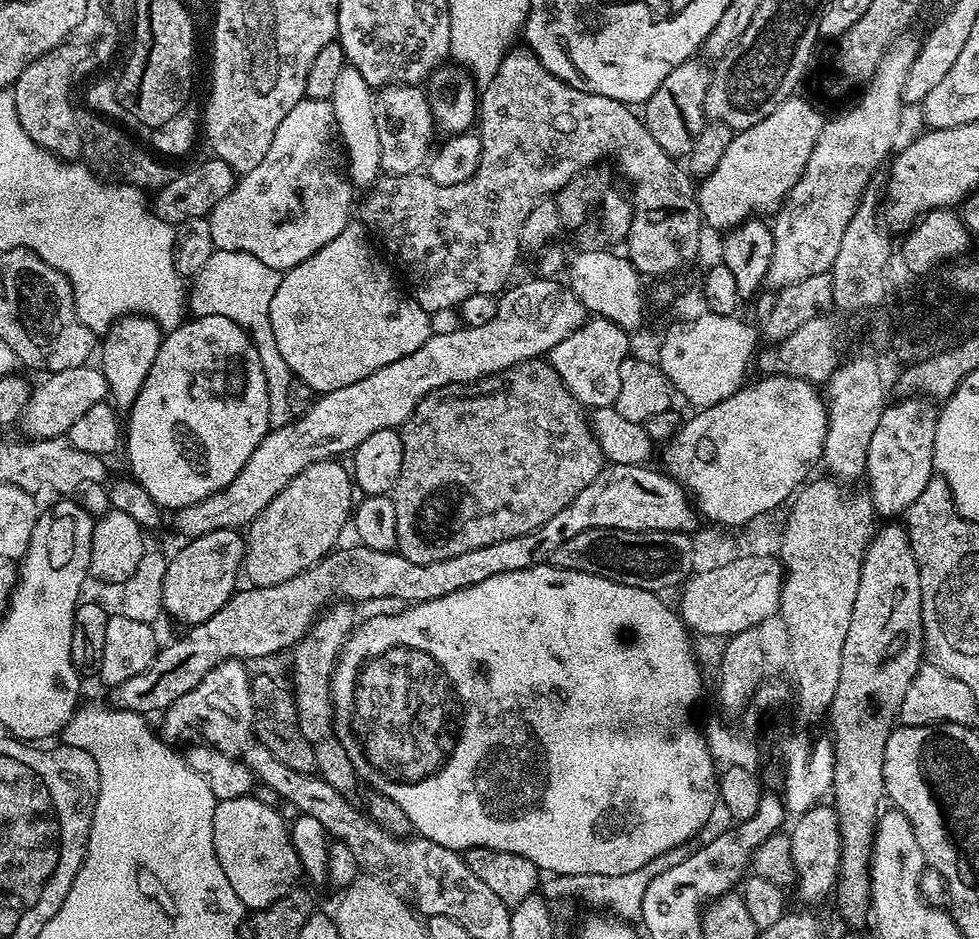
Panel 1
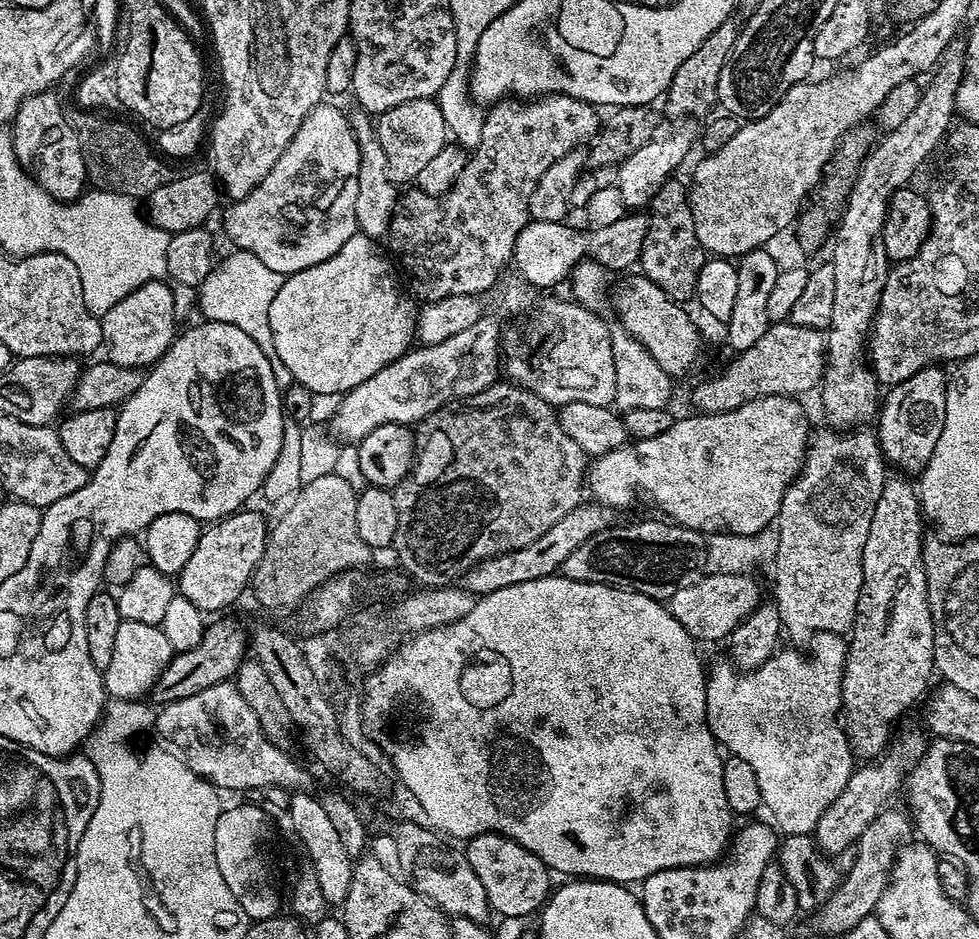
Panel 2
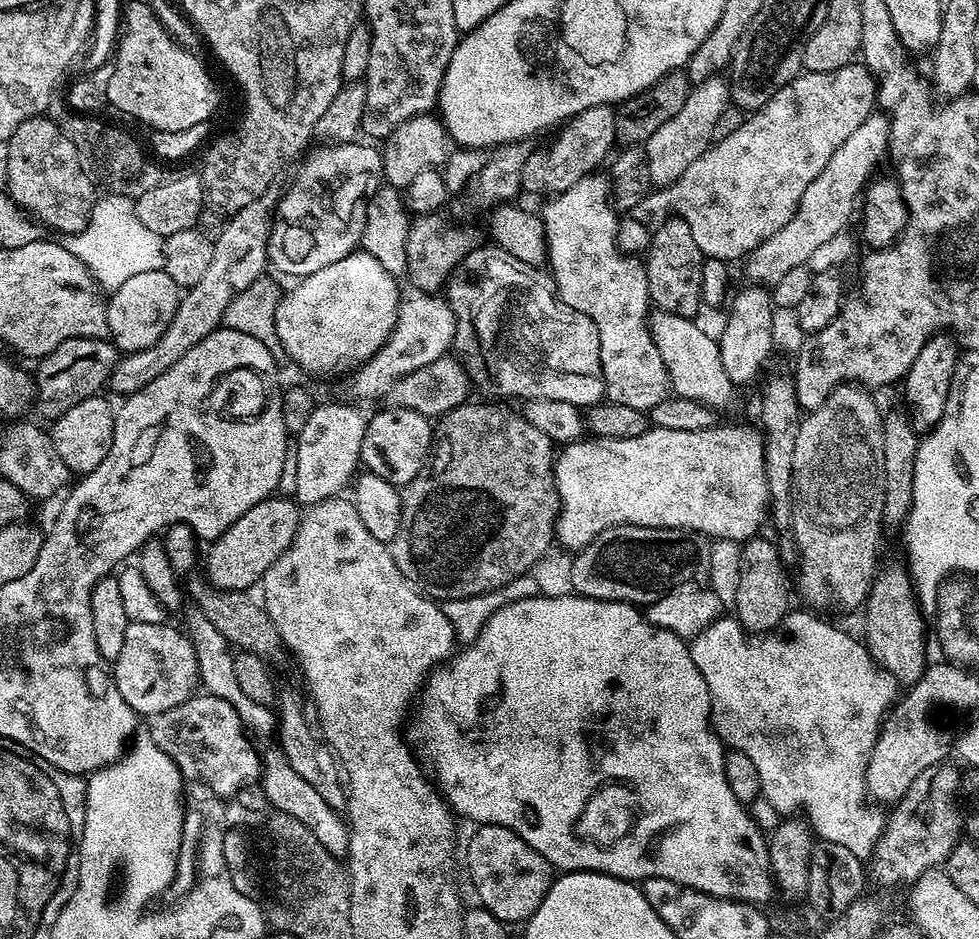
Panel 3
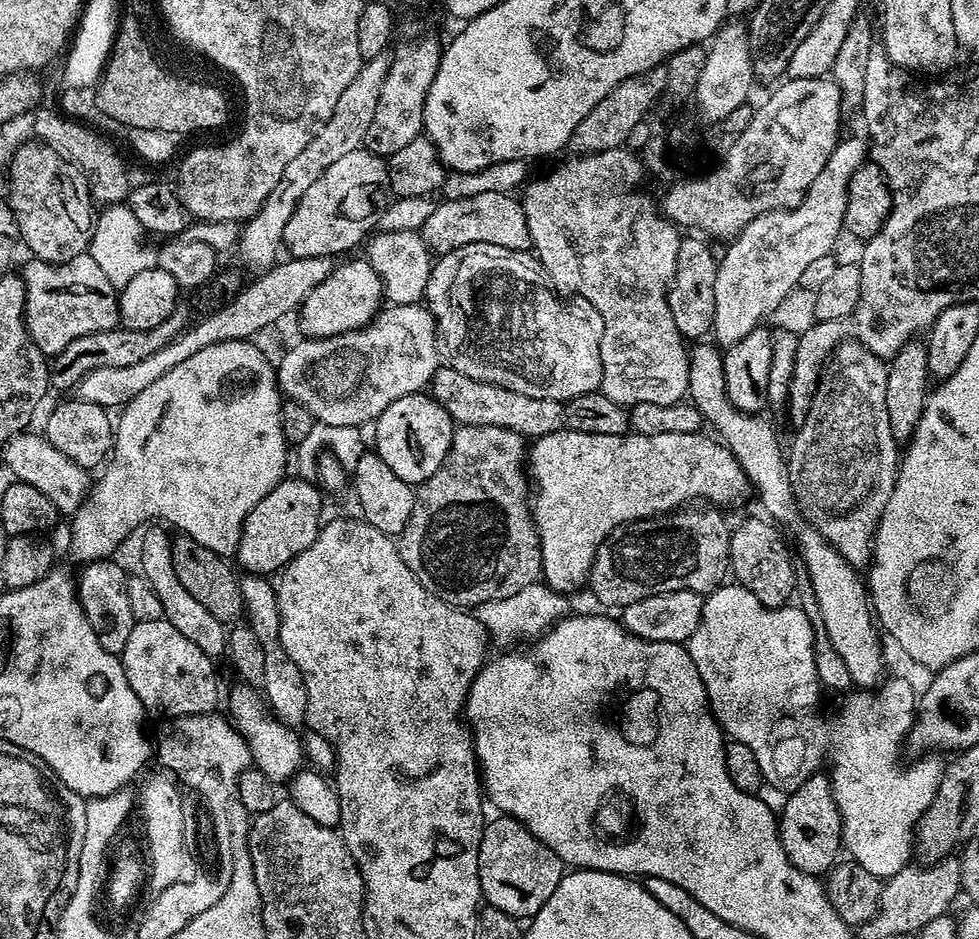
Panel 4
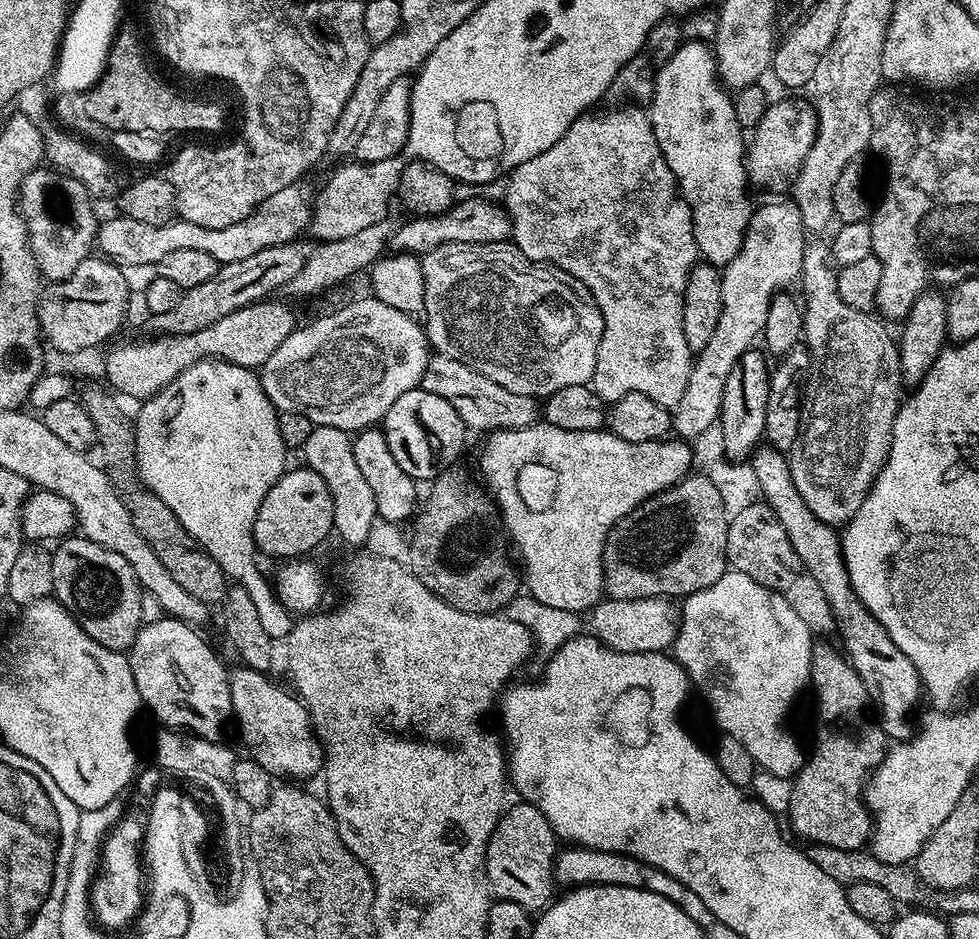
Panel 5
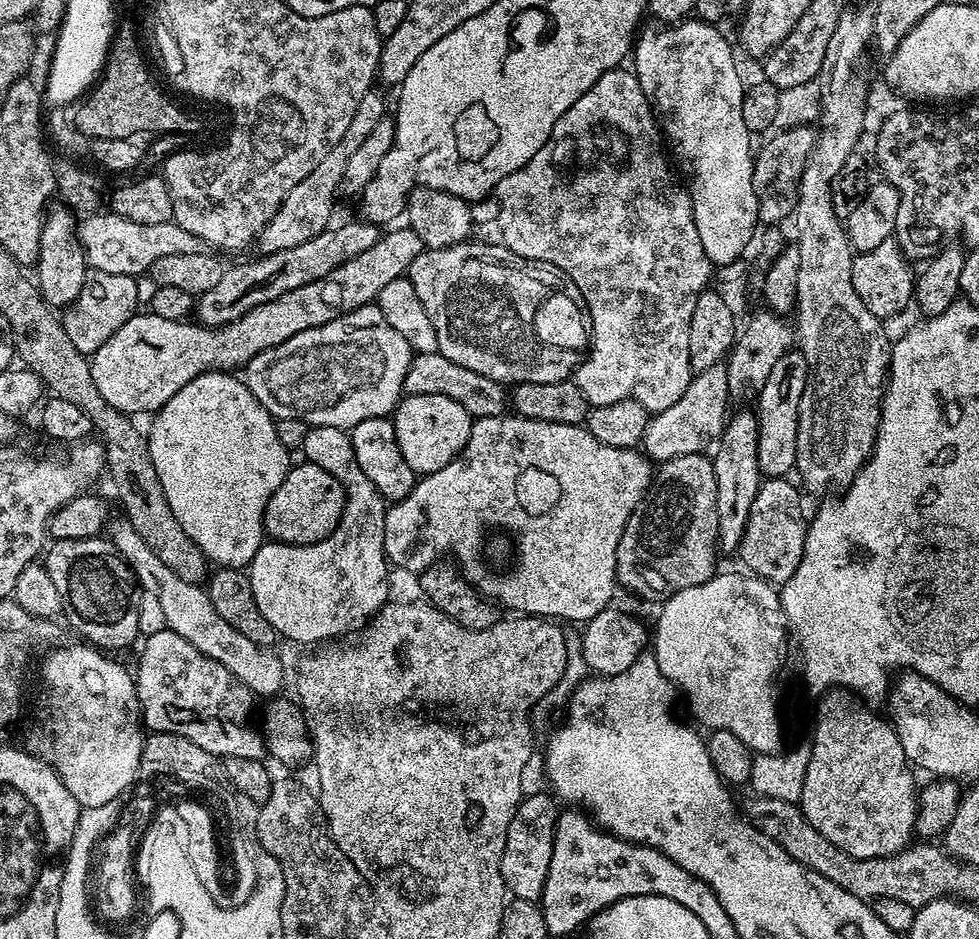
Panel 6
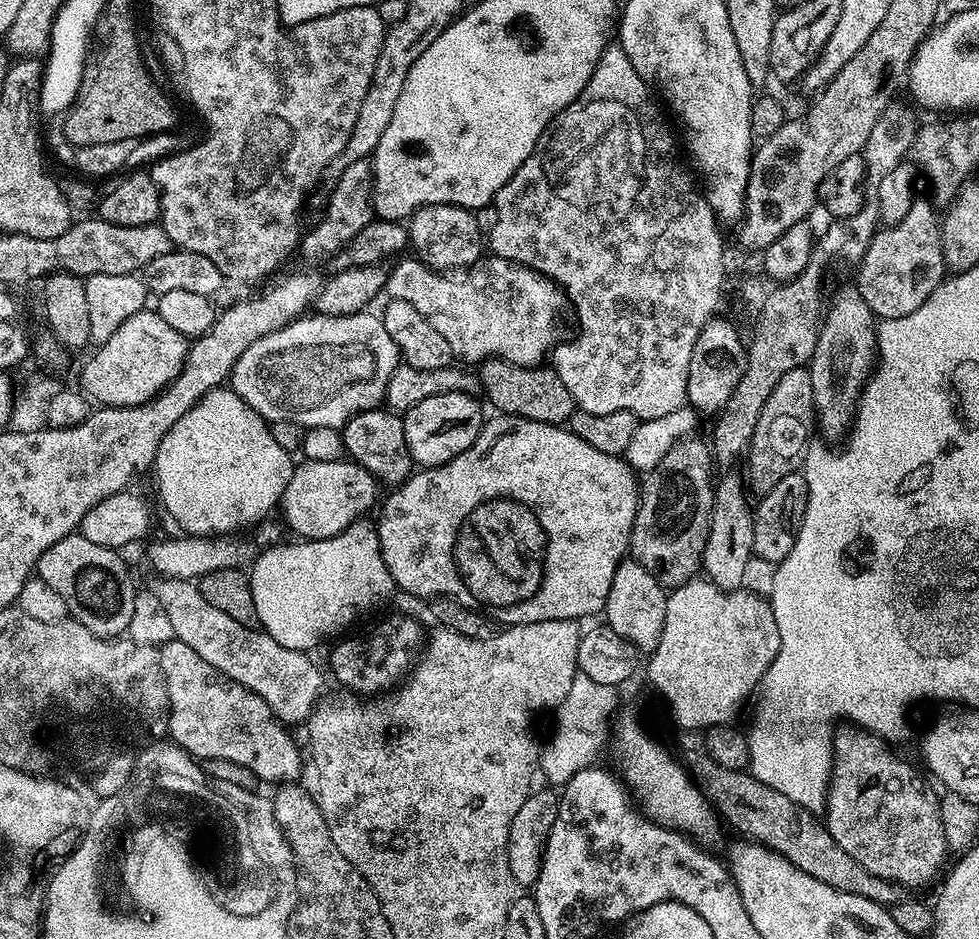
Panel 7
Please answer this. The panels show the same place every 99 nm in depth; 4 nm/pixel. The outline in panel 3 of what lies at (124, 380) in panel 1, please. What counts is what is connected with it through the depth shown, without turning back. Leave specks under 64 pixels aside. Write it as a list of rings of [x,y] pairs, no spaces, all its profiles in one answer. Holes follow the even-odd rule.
[[[146,270],[146,274],[134,274],[134,278],[126,278],[122,286],[111,289],[109,296],[112,297],[107,297],[108,336],[121,353],[141,352],[154,346],[154,342],[166,334],[166,326],[170,326],[174,318],[176,304],[174,296],[172,300],[173,289],[156,288],[156,279],[158,273],[154,270]]]

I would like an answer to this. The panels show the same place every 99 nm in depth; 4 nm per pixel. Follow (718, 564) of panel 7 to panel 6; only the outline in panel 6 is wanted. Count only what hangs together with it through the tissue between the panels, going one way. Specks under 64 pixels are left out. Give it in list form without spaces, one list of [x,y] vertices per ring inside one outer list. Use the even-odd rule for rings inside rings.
[[[751,411],[740,412],[724,425],[716,456],[711,457],[714,478],[718,482],[718,538],[716,543],[721,553],[735,553],[746,530],[750,508],[758,494],[762,473],[758,466],[758,422]],[[720,448],[720,449],[719,449]]]

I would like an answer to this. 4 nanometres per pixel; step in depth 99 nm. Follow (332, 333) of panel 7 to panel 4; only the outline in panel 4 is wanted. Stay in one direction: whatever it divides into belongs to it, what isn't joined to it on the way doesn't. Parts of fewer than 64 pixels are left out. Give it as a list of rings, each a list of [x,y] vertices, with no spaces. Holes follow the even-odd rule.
[[[423,303],[388,304],[377,312],[369,324],[353,332],[323,338],[300,338],[300,341],[275,365],[276,383],[285,397],[302,402],[316,421],[330,426],[360,428],[371,425],[390,402],[406,398],[415,392],[424,392],[432,383],[432,375],[441,363],[436,353],[436,319]]]

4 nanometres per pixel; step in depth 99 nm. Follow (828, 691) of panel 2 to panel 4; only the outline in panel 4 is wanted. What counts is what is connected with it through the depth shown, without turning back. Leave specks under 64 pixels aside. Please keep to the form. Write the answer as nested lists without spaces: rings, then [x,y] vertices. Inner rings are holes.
[[[721,583],[704,596],[702,618],[686,642],[690,658],[694,658],[694,666],[698,666],[704,683],[711,715],[725,737],[750,746],[754,758],[758,758],[758,770],[762,770],[764,780],[784,792],[791,792],[817,775],[823,769],[820,767],[824,759],[832,756],[830,783],[832,797],[840,811],[843,849],[870,874],[882,880],[892,877],[913,859],[916,824],[932,801],[944,772],[944,764],[936,754],[921,755],[913,764],[900,768],[900,744],[902,748],[912,729],[918,707],[917,689],[912,689],[911,682],[900,676],[885,679],[875,691],[849,691],[845,695],[849,696],[840,704],[840,716],[823,716],[820,713],[822,685],[814,666],[816,635],[808,615],[799,606],[767,608],[740,583],[728,583]]]

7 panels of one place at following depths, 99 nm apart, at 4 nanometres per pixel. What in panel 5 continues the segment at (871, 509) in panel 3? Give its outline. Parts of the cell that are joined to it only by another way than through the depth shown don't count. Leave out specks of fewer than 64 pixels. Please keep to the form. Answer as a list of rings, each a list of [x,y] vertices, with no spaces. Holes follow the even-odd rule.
[[[809,243],[805,247],[798,280],[799,283],[804,283],[803,343],[808,349],[811,364],[810,375],[806,380],[807,399],[802,404],[802,427],[787,458],[790,478],[794,478],[798,494],[802,494],[802,502],[806,502],[810,510],[814,510],[823,524],[843,526],[850,518],[854,518],[854,514],[858,514],[858,506],[862,506],[866,494],[872,489],[872,483],[888,460],[894,418],[902,403],[902,381],[900,350],[893,333],[891,336],[884,329],[885,321],[879,315],[854,310],[854,306],[846,306],[846,302],[842,302],[838,294],[836,273],[837,269],[830,263],[830,248],[827,243]]]

